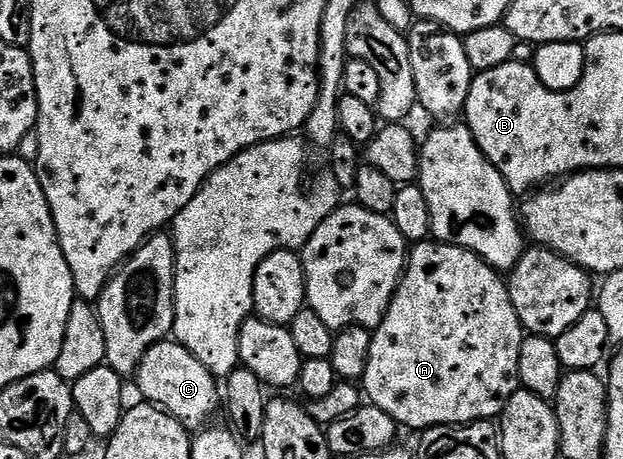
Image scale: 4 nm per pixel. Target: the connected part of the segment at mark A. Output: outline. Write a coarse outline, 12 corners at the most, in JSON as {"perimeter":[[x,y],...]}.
{"perimeter":[[419,241],[360,382],[403,430],[501,418],[503,274]]}

